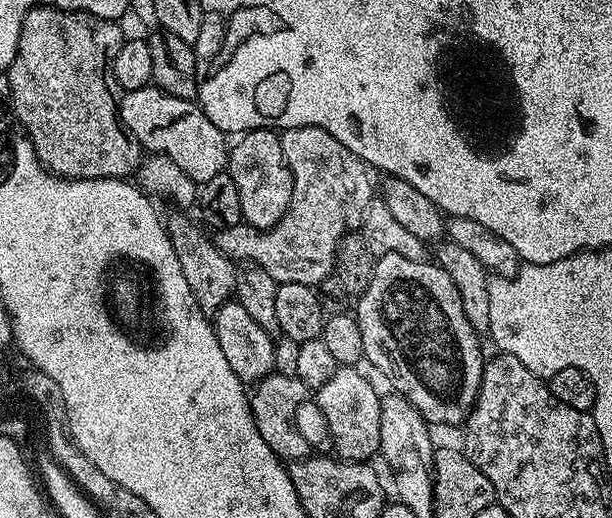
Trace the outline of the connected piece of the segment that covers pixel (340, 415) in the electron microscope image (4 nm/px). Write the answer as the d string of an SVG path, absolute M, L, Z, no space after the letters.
M339 366L326 387L319 390L317 403L322 411L335 454L347 461L367 462L380 451L381 396L355 366Z

